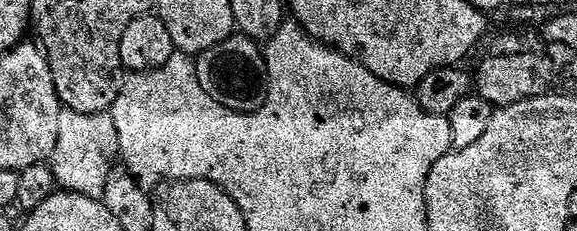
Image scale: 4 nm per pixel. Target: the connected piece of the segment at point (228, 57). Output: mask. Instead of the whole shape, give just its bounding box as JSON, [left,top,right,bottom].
[195,35,268,113]

